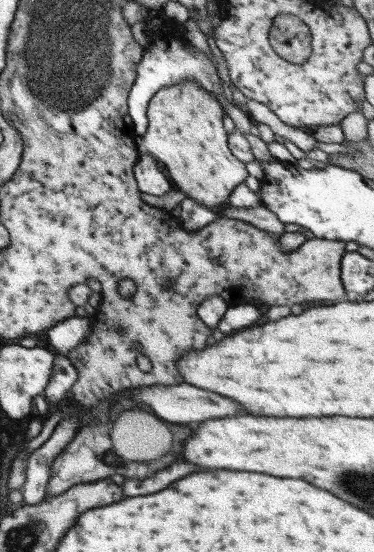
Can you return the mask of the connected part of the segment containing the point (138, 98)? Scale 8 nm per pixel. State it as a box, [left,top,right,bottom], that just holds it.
[127,23,223,136]

